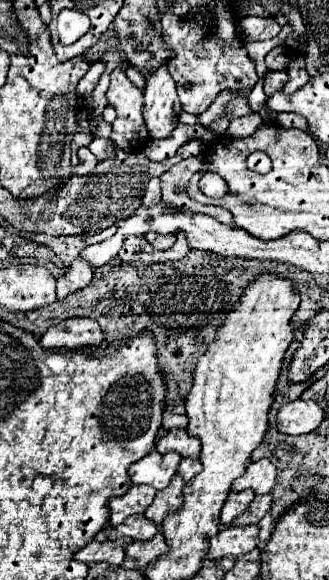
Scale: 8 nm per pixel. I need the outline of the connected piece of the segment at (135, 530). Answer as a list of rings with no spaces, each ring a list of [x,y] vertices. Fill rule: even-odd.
[[[132,515],[128,517],[128,521],[120,523],[118,527],[112,527],[108,533],[108,539],[120,539],[120,537],[130,537],[130,539],[138,539],[138,541],[146,541],[152,539],[154,533],[158,533],[158,527],[148,521],[144,515]]]

